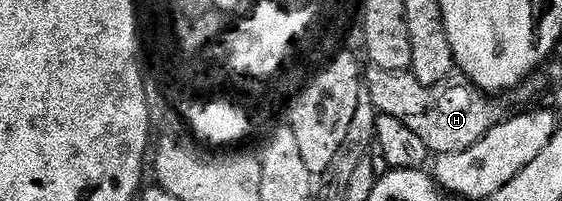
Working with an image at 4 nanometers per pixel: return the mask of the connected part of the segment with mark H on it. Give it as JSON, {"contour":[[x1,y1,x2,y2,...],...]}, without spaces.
{"contour":[[370,66,365,71,364,83,369,87,372,104,381,116,392,116,392,120,400,120,424,140,431,155,459,154,472,148,484,136,497,126,500,121,498,106,489,102,487,95,473,85,425,86,416,80,413,74,393,74,378,66]]}

